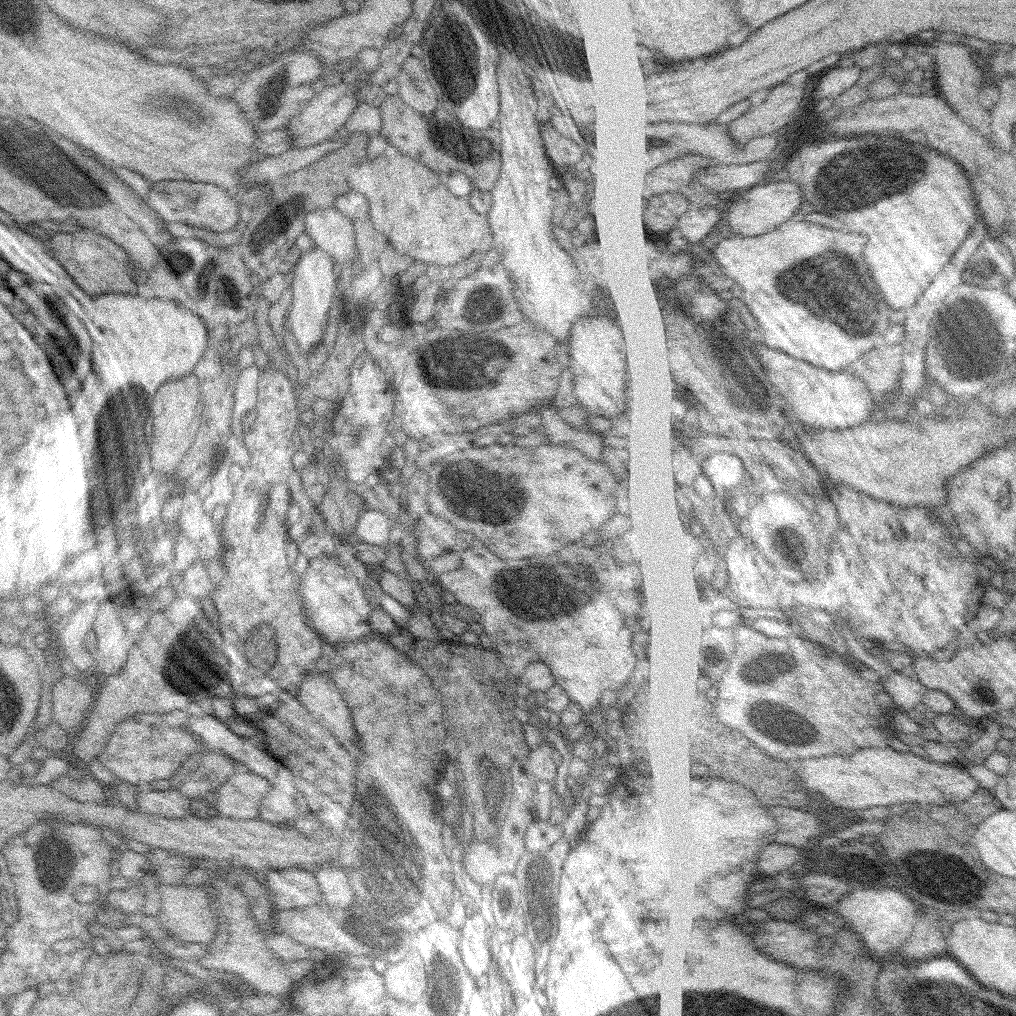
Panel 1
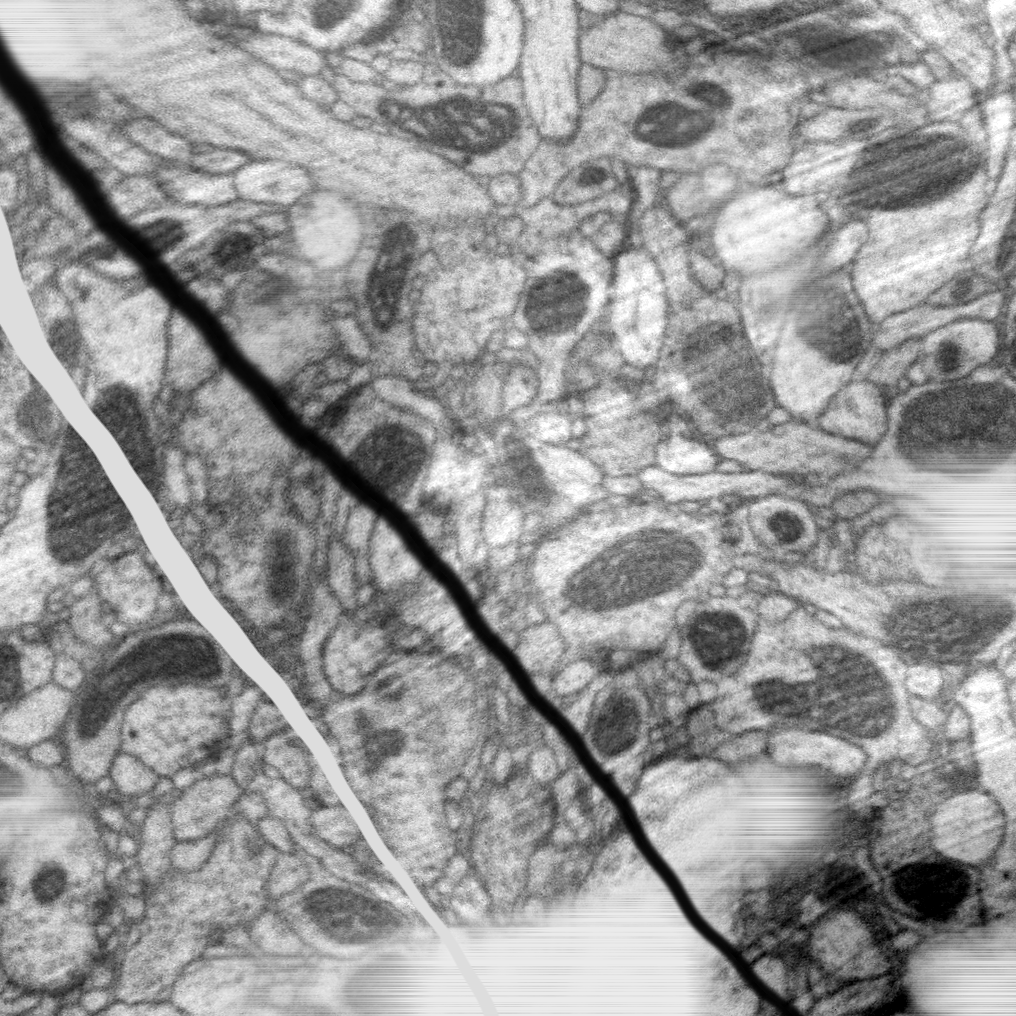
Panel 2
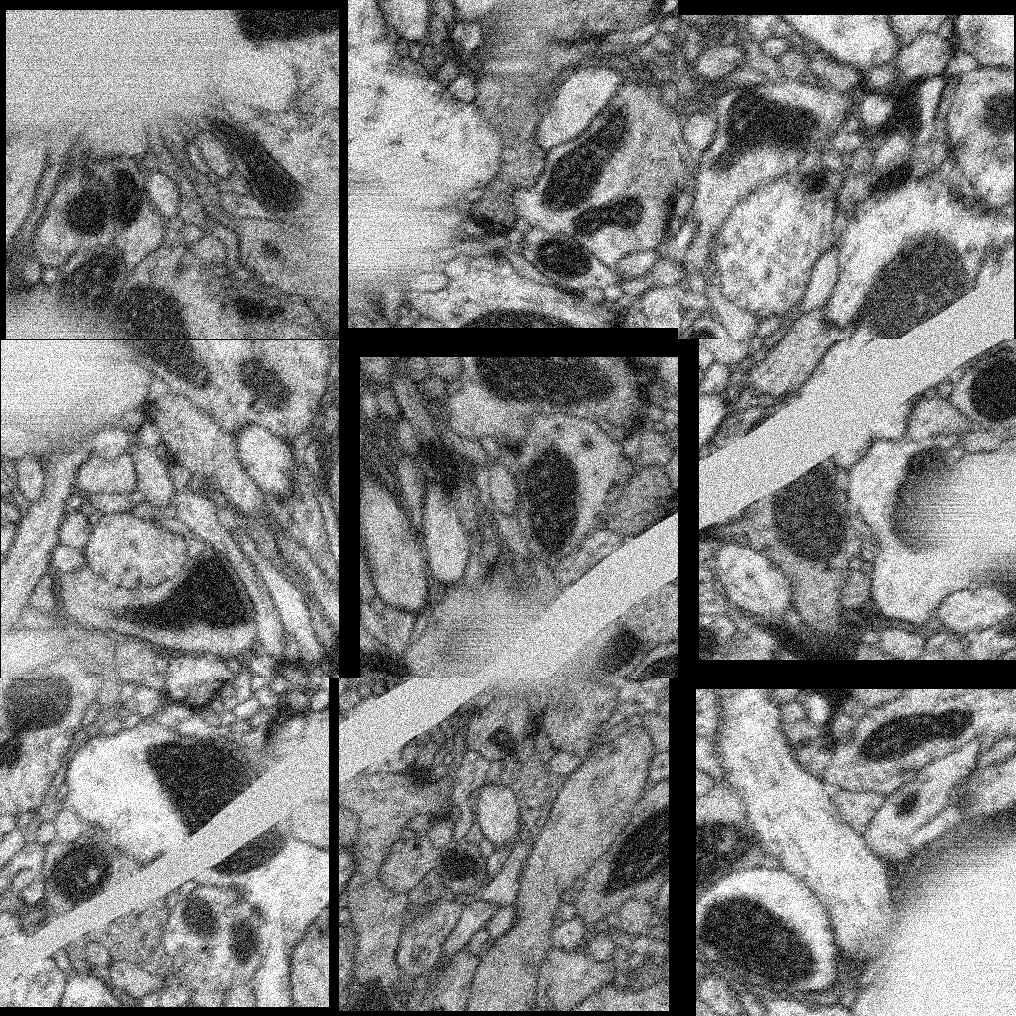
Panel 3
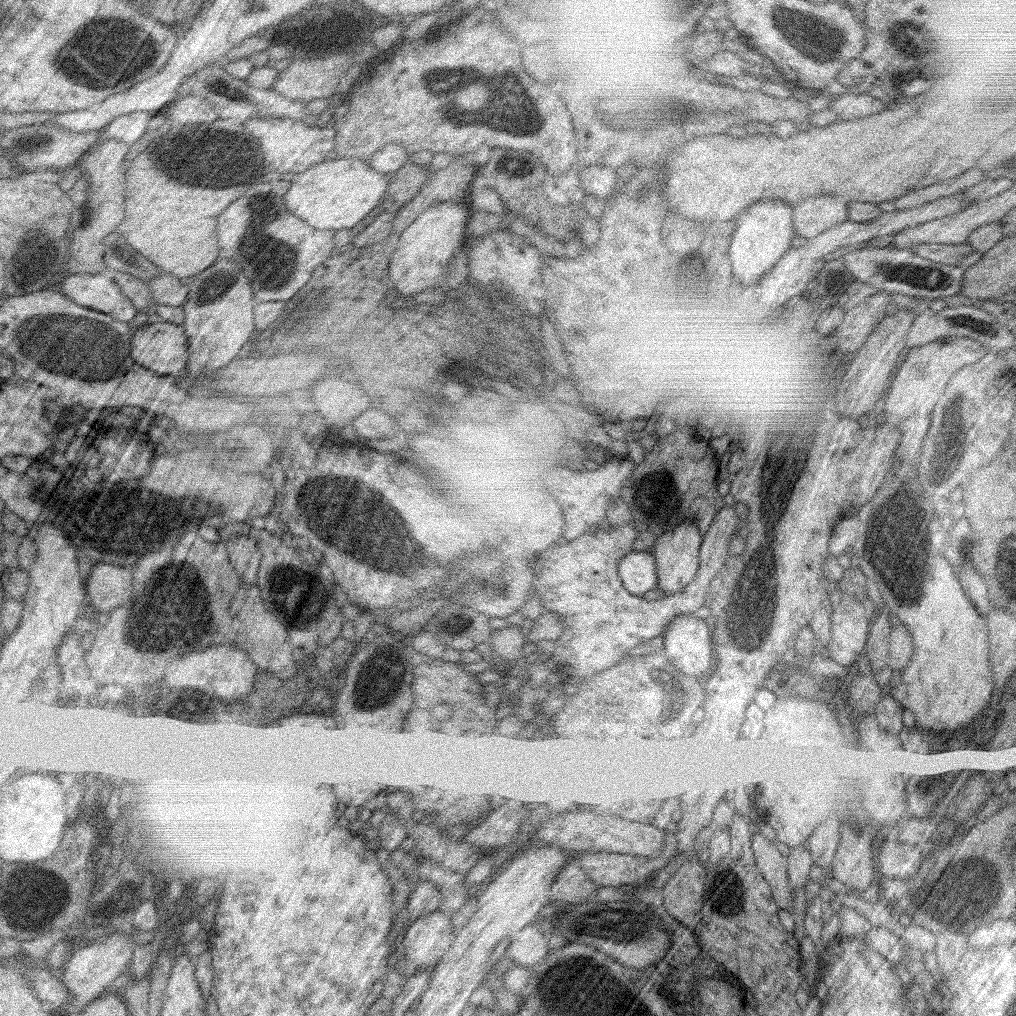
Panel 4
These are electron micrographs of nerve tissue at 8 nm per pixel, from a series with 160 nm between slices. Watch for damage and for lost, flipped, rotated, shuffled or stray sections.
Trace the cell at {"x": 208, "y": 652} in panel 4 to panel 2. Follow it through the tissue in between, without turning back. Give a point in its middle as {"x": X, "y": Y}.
{"x": 788, "y": 747}

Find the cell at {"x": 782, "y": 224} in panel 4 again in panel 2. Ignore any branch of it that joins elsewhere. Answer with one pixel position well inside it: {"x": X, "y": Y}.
{"x": 324, "y": 222}

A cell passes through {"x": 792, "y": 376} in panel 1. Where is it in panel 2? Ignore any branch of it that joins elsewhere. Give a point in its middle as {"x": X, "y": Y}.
{"x": 858, "y": 412}

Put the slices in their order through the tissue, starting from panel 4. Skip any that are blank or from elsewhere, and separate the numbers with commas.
4, 2, 3, 1

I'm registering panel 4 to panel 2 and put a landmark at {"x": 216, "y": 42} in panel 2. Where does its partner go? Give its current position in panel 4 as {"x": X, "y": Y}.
{"x": 892, "y": 117}

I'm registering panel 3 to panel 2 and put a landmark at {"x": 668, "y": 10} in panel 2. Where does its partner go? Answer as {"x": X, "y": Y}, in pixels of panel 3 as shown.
{"x": 967, "y": 831}

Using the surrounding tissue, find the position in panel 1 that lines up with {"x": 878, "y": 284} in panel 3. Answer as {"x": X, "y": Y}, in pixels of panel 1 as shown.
{"x": 961, "y": 462}

